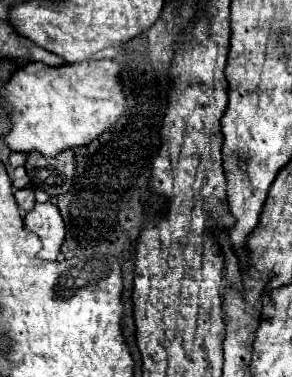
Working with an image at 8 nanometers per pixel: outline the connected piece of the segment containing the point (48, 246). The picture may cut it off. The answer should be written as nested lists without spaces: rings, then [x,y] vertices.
[[[38,204],[24,218],[24,230],[36,234],[42,242],[42,250],[36,254],[38,260],[54,262],[60,254],[60,246],[64,242],[64,220],[56,208],[56,204]]]

